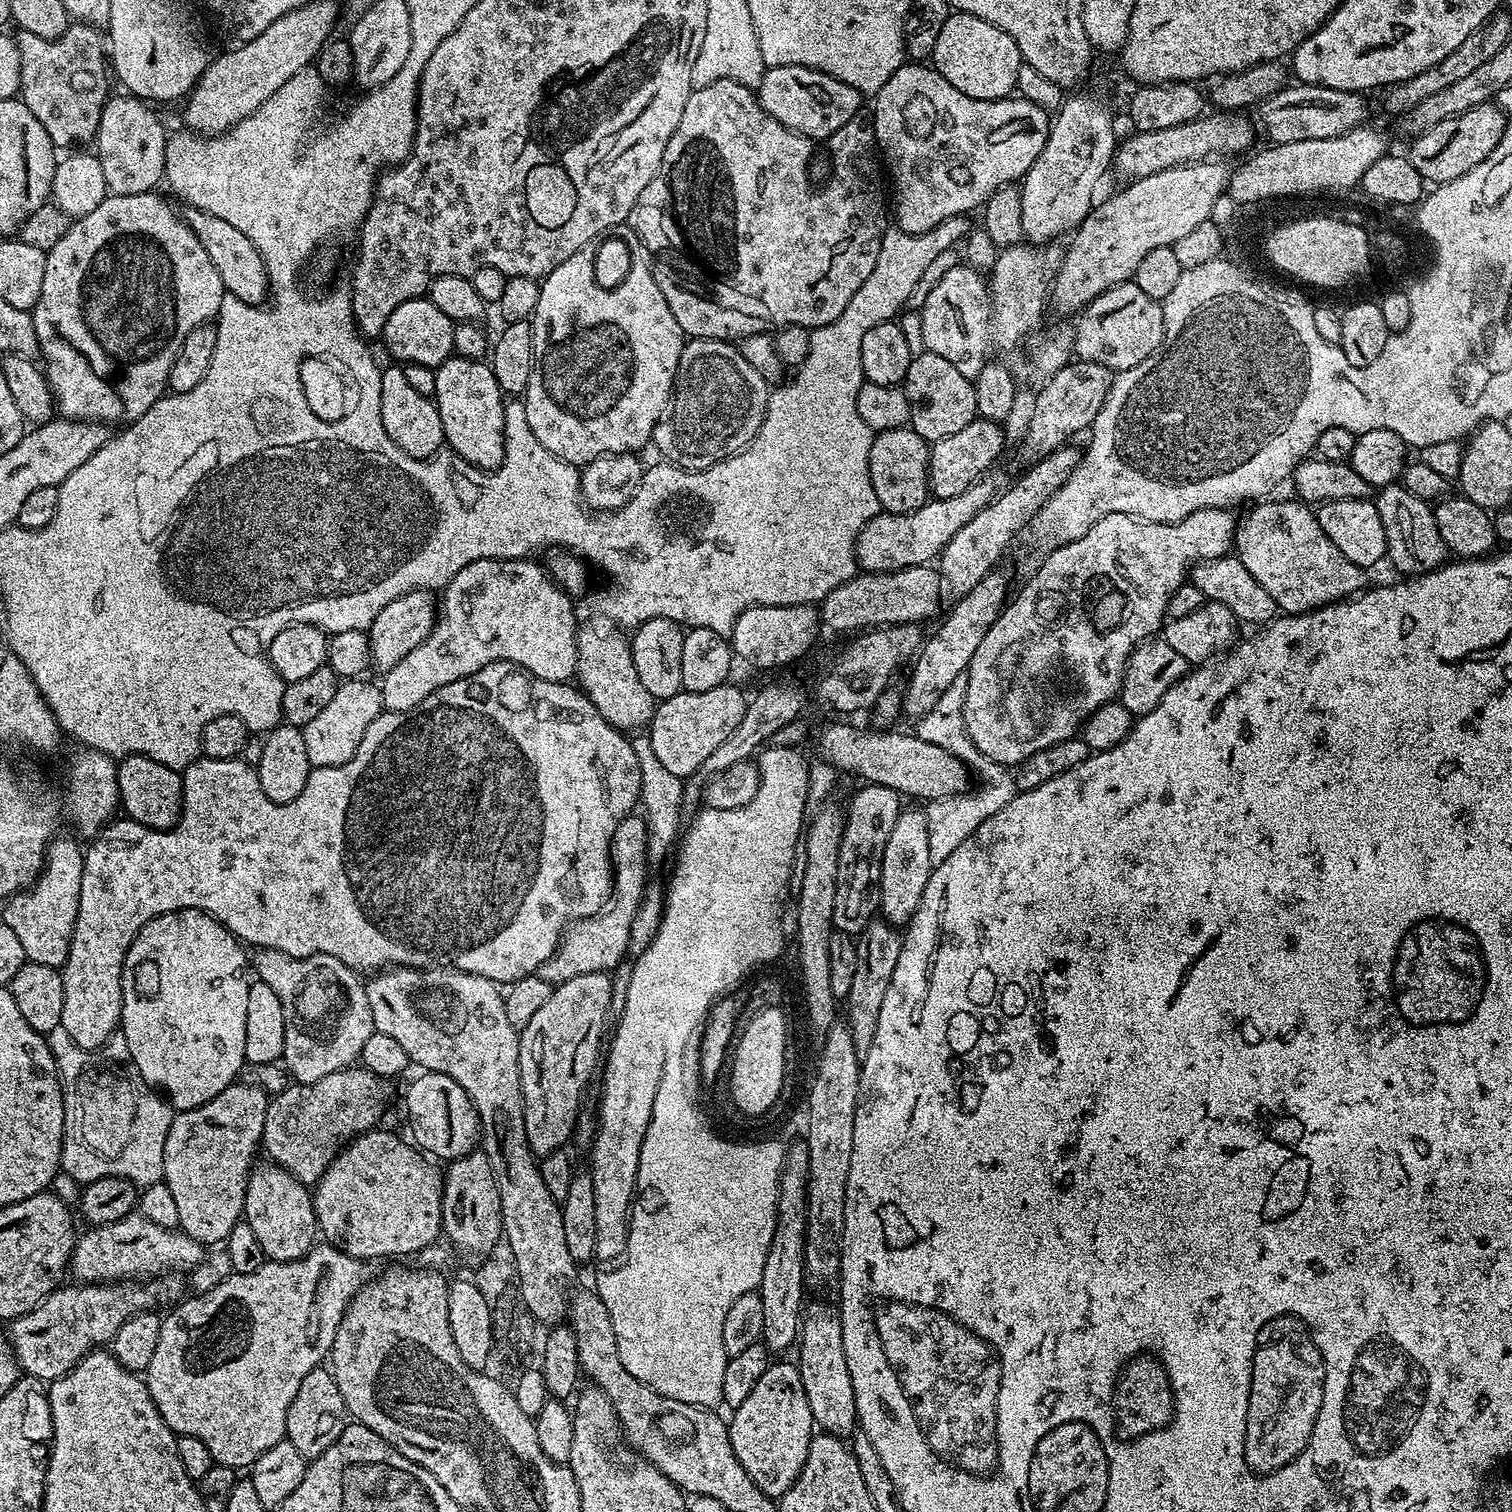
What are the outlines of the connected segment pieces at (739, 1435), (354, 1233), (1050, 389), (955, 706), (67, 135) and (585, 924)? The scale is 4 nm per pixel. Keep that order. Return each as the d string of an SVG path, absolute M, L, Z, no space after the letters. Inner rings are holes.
M769 1363L766 1374L758 1378L754 1390L742 1406L738 1406L727 1421L728 1433L730 1434L730 1446L734 1446L734 1454L738 1462L742 1462L742 1470L754 1478L754 1486L762 1490L770 1497L779 1498L794 1486L802 1466L806 1462L806 1454L810 1450L810 1442L814 1435L814 1421L810 1414L810 1402L806 1402L806 1390L802 1387L799 1367L792 1364Z
M373 1130L363 1132L345 1143L339 1154L328 1164L328 1169L320 1175L320 1181L314 1185L312 1192L312 1205L316 1211L316 1222L318 1232L327 1243L332 1244L338 1250L350 1254L354 1258L365 1262L376 1262L379 1256L408 1256L418 1254L426 1246L437 1243L442 1236L442 1196L444 1194L444 1177L441 1169L436 1169L437 1165L425 1153L417 1150L411 1143L400 1144L400 1140L392 1132L380 1132Z
M1070 362L1058 374L1039 385L1036 401L1032 404L1032 417L1028 420L1028 433L1024 436L1024 445L1020 456L1024 462L1041 460L1056 448L1065 447L1071 436L1080 431L1091 429L1098 410L1104 405L1106 394L1112 385L1112 369L1097 364Z
M961 678L951 684L938 698L934 710L930 710L915 721L914 734L922 738L922 742L934 742L934 746L942 746L942 750L948 750L962 763L968 765L973 773L976 772L984 779L984 788L973 787L966 792L959 792L956 796L947 796L941 800L930 800L926 804L926 826L930 840L930 862L935 866L941 864L950 854L954 854L961 842L966 842L990 814L998 814L1006 802L1016 797L1015 775L1005 765L996 764L990 758L986 758L974 746L974 742L964 730L964 699L966 698L966 679Z
M72 22L62 35L53 40L38 38L38 34L23 30L17 31L14 39L20 51L19 99L23 100L30 114L42 122L42 130L50 134L50 142L60 150L91 145L100 130L104 101L110 95L106 40L101 29L83 22Z
M633 814L618 822L612 839L612 859L614 887L606 907L595 916L571 921L565 931L564 939L560 942L560 947L544 964L542 975L553 986L570 978L578 978L578 974L611 973L619 964L625 963L630 942L630 926L634 923L634 914L638 914L638 902L642 902L644 889L650 883L648 821L643 815Z

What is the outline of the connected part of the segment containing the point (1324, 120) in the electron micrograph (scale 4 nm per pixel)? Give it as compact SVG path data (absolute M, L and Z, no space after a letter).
M1296 82L1259 104L1260 124L1272 144L1306 142L1306 138L1338 138L1367 121L1364 119L1368 116L1368 104L1364 99L1358 92Z

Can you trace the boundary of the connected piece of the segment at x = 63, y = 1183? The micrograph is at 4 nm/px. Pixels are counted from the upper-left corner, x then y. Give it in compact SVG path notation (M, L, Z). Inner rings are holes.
M62 1026L49 1032L47 1038L56 1059L56 1070L60 1074L60 1089L64 1095L64 1133L60 1155L62 1170L52 1179L50 1185L52 1195L57 1196L64 1204L72 1206L80 1199L81 1187L98 1178L117 1176L135 1184L137 1189L161 1183L164 1179L166 1134L170 1134L174 1109L138 1074L130 1058L130 1046L126 1046L123 1032L117 1030L101 1048L94 1050L79 1048Z

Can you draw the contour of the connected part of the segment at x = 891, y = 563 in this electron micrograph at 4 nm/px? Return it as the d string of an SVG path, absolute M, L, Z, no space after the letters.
M981 478L971 484L962 494L941 500L930 498L913 512L881 511L858 534L856 539L856 562L860 572L897 572L919 564L931 565L944 551L946 542L978 514L998 495L998 487L992 478Z

